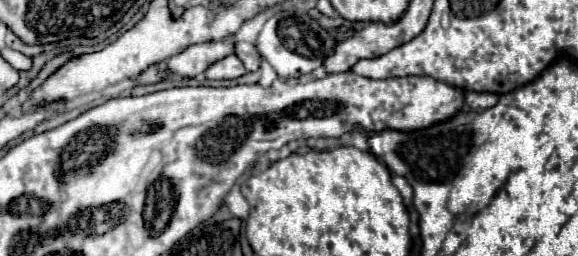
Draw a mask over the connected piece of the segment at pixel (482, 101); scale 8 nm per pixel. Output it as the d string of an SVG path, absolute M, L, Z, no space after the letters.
M466 92L466 106L472 106L472 108L492 108L496 102L498 102L496 94Z

